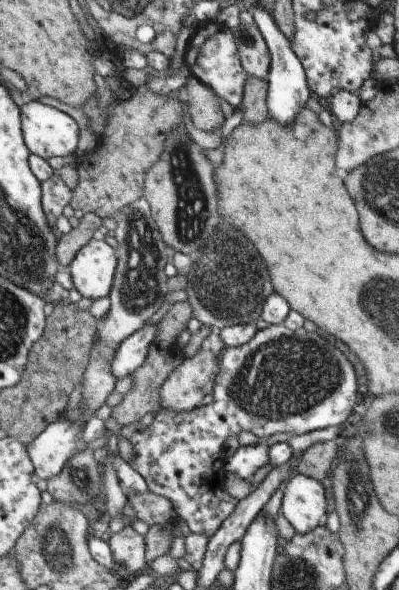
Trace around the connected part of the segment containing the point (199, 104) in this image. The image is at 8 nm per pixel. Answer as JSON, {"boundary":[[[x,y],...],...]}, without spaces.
{"boundary":[[[193,74],[186,85],[188,108],[192,124],[203,131],[216,131],[224,125],[226,117],[212,89]]]}

